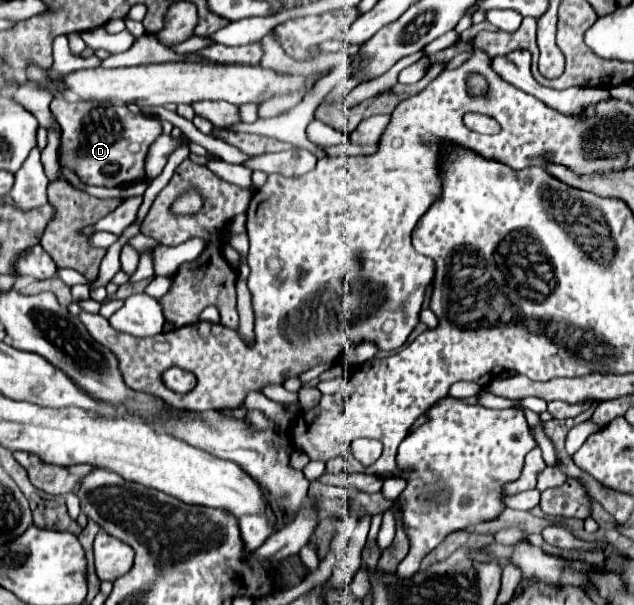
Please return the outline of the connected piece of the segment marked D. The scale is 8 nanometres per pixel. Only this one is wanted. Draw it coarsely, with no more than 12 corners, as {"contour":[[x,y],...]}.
{"contour":[[126,105],[50,107],[60,161],[86,185],[144,179],[156,117]]}

